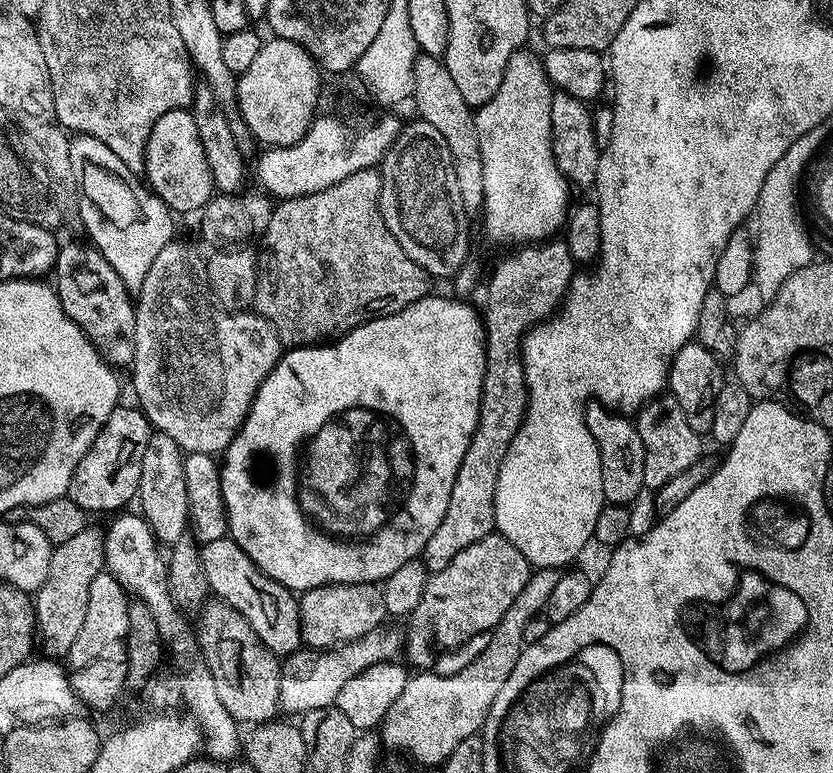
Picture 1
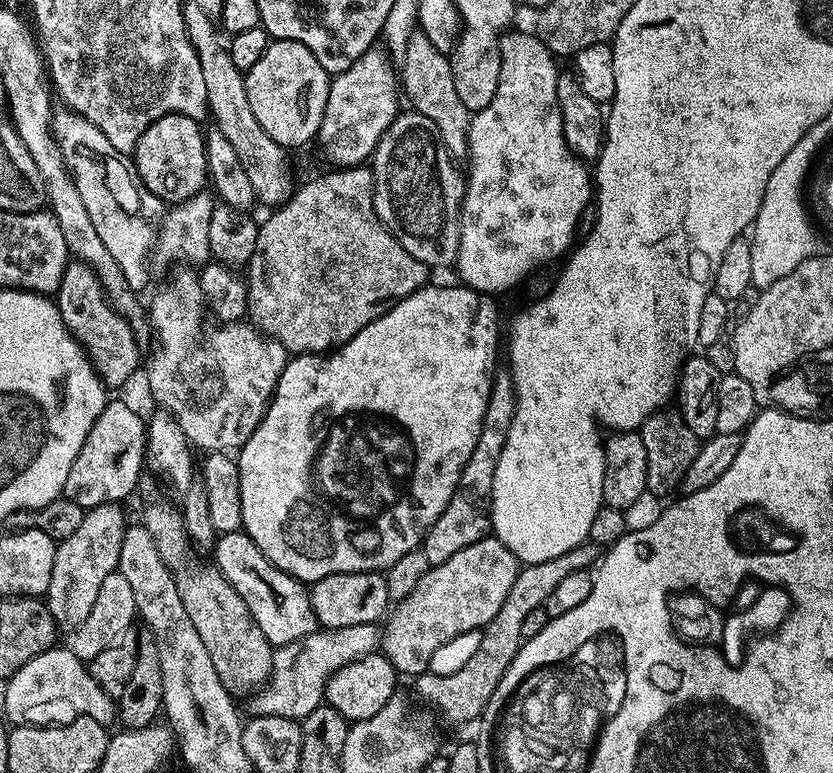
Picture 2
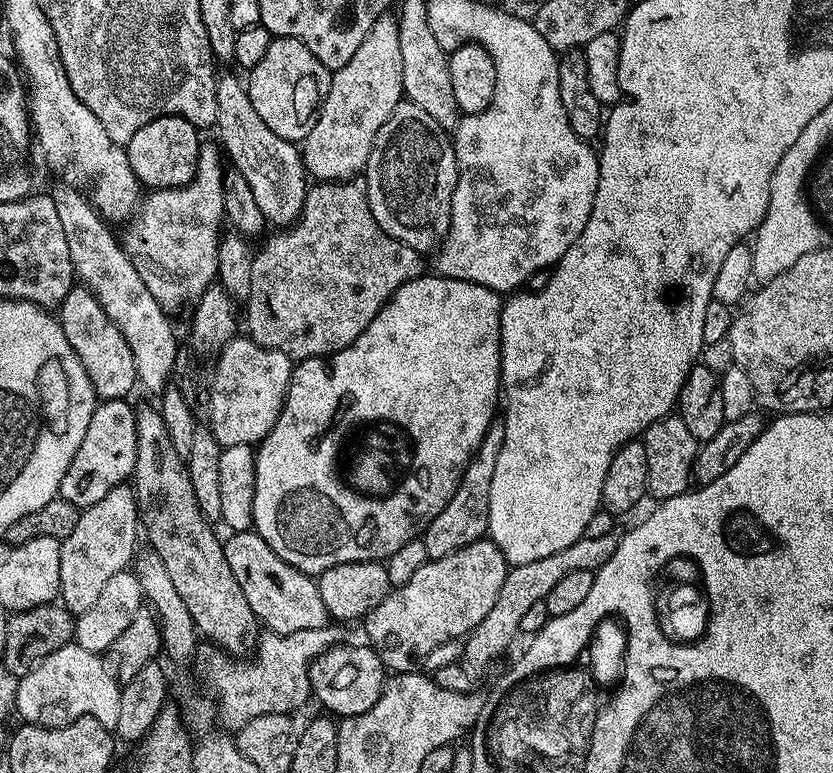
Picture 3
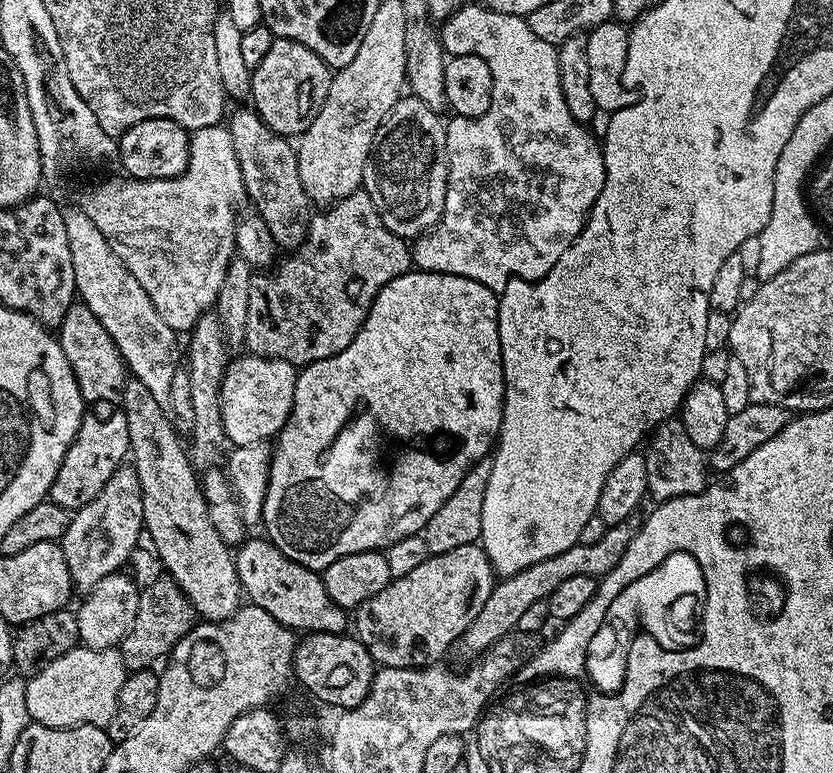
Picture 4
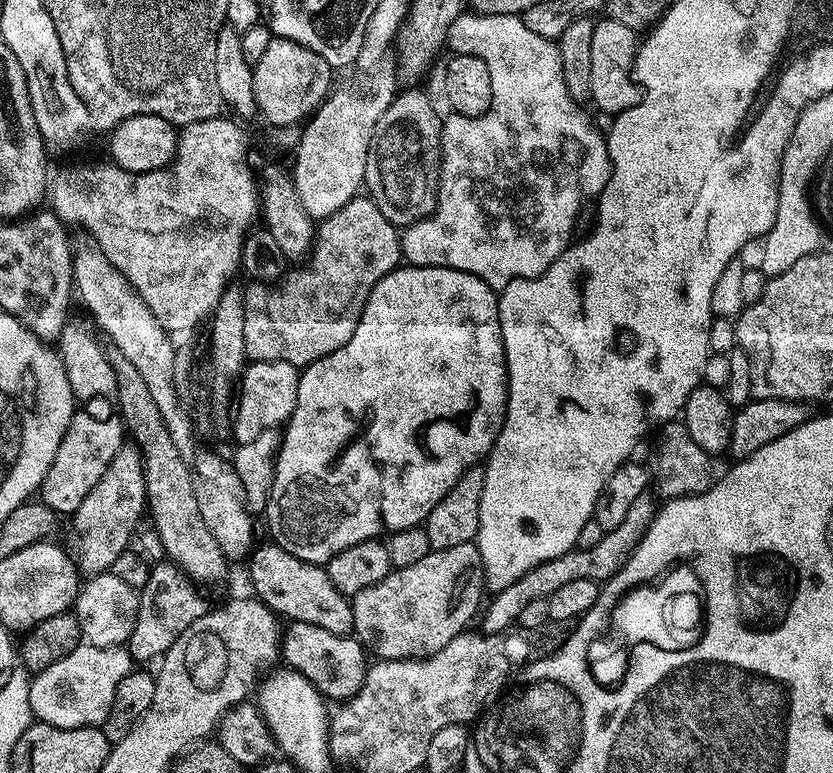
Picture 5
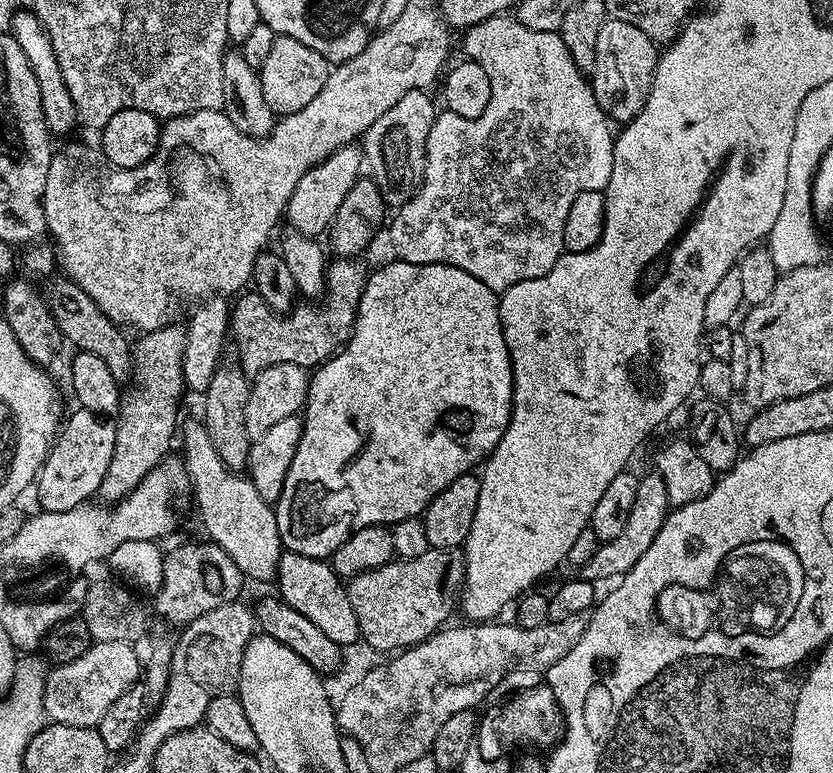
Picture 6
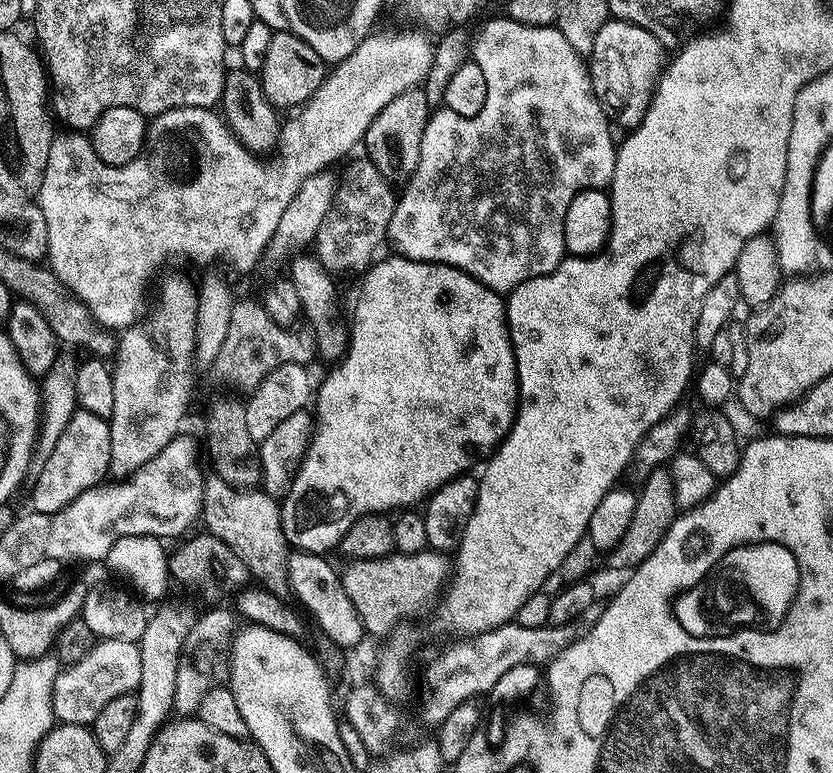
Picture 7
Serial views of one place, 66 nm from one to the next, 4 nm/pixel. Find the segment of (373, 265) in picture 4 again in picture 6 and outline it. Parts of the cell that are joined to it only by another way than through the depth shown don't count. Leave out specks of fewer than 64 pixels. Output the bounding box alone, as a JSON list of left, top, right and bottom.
[230,258,370,374]

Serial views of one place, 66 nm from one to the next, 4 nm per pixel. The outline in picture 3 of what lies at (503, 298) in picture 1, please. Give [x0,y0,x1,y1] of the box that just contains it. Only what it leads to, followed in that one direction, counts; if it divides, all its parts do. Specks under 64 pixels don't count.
[422,426,504,560]

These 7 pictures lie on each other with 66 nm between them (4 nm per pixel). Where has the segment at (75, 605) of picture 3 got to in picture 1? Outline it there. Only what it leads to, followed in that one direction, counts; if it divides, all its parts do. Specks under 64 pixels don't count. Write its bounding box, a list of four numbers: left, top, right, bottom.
[34,526,105,658]

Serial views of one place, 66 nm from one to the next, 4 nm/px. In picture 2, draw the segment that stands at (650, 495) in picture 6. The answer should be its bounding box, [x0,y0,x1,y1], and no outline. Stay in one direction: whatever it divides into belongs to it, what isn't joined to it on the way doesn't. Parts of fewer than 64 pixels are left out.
[415,542,597,724]

